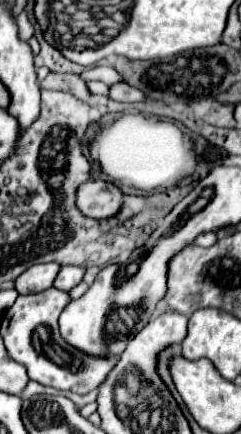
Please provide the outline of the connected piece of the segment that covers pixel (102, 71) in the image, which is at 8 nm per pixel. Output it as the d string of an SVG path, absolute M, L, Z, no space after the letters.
M93 66L93 68L87 68L81 78L85 80L101 80L105 84L115 84L115 82L121 82L121 76L115 72L115 68L109 68L109 66Z

